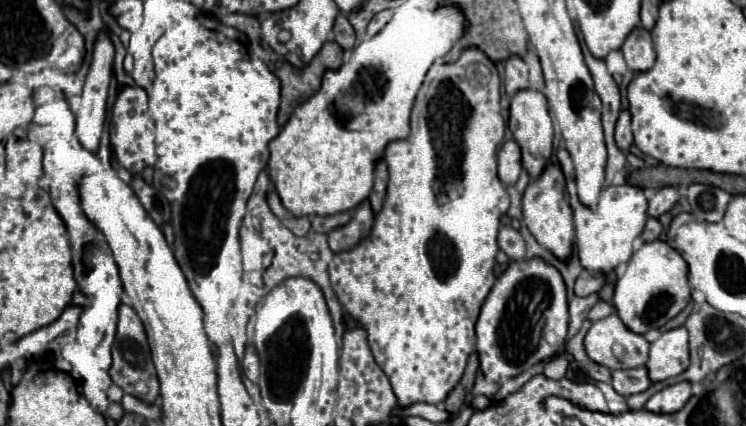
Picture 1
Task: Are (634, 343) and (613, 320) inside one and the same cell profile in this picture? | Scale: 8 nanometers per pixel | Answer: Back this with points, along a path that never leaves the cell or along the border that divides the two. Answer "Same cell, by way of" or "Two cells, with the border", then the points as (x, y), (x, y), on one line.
Same cell, by way of (630, 337)

